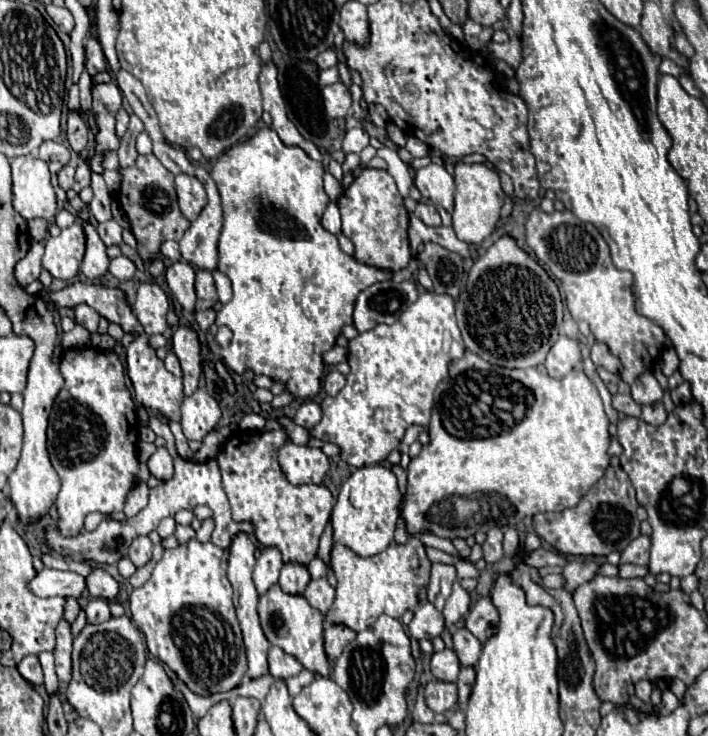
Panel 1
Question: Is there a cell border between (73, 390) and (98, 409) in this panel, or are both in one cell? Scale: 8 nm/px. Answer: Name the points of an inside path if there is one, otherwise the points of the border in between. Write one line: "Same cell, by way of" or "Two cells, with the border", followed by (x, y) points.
Same cell, by way of (77, 392)

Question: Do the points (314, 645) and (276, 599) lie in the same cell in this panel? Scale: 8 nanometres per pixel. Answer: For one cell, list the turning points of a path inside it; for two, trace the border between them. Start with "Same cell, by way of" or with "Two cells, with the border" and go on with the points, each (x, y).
Same cell, by way of (319, 643), (294, 624), (286, 610)

